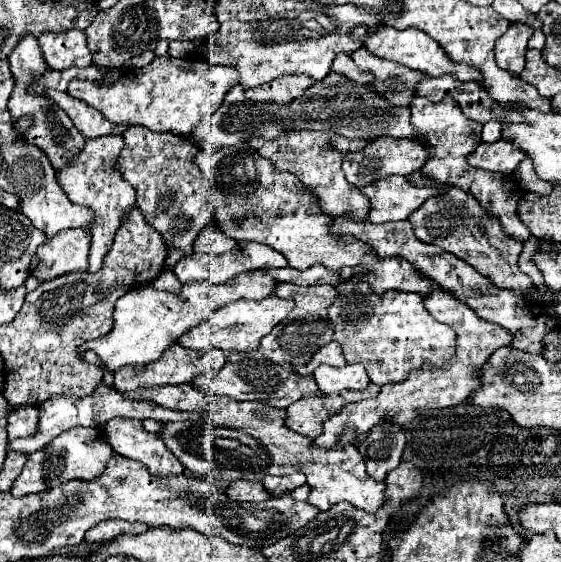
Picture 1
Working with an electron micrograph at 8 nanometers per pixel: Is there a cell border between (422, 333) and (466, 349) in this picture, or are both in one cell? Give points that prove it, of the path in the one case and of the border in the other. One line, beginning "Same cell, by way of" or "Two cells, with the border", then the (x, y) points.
Two cells, with the border (436, 368), (451, 360), (455, 355), (456, 335), (448, 324), (435, 320), (425, 306)

